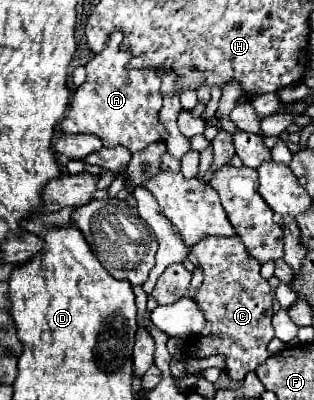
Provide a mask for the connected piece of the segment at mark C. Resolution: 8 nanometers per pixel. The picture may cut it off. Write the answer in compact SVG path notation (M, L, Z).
M209 237L191 247L203 269L203 283L193 301L205 315L205 327L183 349L195 357L225 357L225 373L233 381L241 381L249 371L269 357L267 343L273 339L273 291L259 275L261 265L247 255L239 237Z

